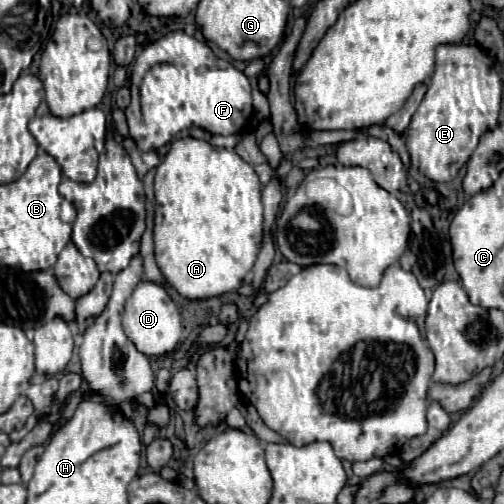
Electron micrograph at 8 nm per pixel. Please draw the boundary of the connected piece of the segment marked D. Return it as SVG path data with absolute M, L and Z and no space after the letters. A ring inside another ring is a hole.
M143 280L133 290L129 300L125 302L123 330L125 330L127 338L137 346L139 352L143 352L145 356L161 356L161 354L175 350L175 346L179 344L179 338L181 338L183 326L181 326L179 310L175 306L175 302L171 300L171 296L161 286L149 282L149 280Z

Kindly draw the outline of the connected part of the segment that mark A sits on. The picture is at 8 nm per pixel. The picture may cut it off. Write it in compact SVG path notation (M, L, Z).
M191 136L187 138L179 138L173 140L169 146L169 152L165 154L165 158L161 160L161 164L157 166L157 174L155 174L155 228L153 228L153 236L155 236L155 260L157 266L165 278L165 282L169 286L173 286L181 296L189 298L189 300L205 300L205 298L213 298L213 296L221 296L225 292L235 292L239 290L243 278L247 276L247 272L253 268L255 258L259 254L261 248L261 240L263 240L263 204L261 204L261 182L253 170L253 166L249 166L237 152L233 150L225 150L225 148L215 148L205 140L195 140Z

